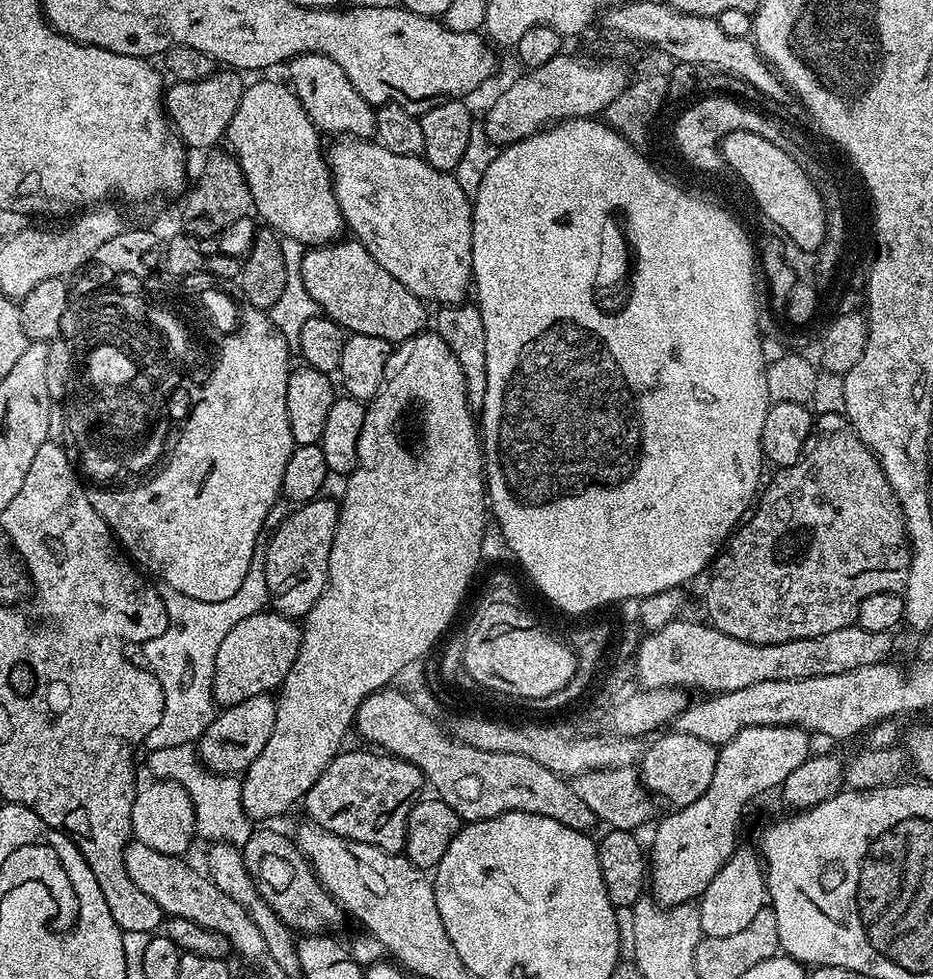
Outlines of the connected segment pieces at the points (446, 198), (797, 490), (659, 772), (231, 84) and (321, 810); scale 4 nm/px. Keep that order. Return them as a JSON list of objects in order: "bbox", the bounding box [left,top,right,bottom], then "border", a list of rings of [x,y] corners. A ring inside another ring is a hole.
[{"bbox":[327,136,472,306],"border":[[[346,136],[327,145],[332,189],[351,235],[406,290],[436,306],[459,304],[472,283],[472,206],[453,173],[439,172],[423,156],[394,154],[372,138]]]},{"bbox":[704,468,912,644],"border":[[[782,468],[775,476],[769,482],[768,489],[766,484],[759,493],[754,511],[733,531],[726,547],[711,565],[710,572],[713,572],[713,576],[709,578],[708,589],[704,592],[704,604],[708,607],[707,619],[712,627],[751,644],[777,644],[798,638],[818,638],[822,634],[830,634],[830,630],[842,630],[855,624],[858,606],[862,606],[862,598],[870,598],[870,594],[900,592],[903,589],[912,554],[908,550],[908,538],[904,534],[904,515],[900,512],[898,501],[892,504],[892,512],[884,512],[884,516],[828,516],[828,512],[824,512],[824,508],[820,508],[820,504],[812,500],[812,488],[820,488],[820,484],[804,484],[800,476],[792,476],[792,472],[785,472]]]},{"bbox":[638,730,717,809],"border":[[[675,730],[665,731],[653,740],[656,741],[643,749],[638,761],[640,780],[649,793],[661,801],[669,800],[677,809],[685,808],[706,794],[706,786],[710,786],[710,778],[714,778],[717,745],[702,742],[702,738],[694,738],[694,734],[682,734]]]},{"bbox":[164,70,245,149],"border":[[[216,70],[211,76],[198,82],[172,82],[164,93],[164,110],[176,133],[189,149],[208,148],[225,139],[230,118],[234,118],[234,110],[238,110],[238,102],[242,98],[245,86],[241,73],[236,70]]]},{"bbox":[302,750,426,854],"border":[[[344,750],[339,756],[335,756],[330,766],[318,778],[318,782],[314,782],[312,789],[304,795],[302,808],[308,811],[307,819],[311,823],[317,824],[319,828],[330,834],[381,848],[383,852],[400,854],[404,850],[410,810],[417,800],[421,799],[423,792],[420,791],[426,788],[426,781],[418,770],[418,766],[405,760],[399,760],[396,756],[381,754],[376,750],[368,751],[372,752]]]}]

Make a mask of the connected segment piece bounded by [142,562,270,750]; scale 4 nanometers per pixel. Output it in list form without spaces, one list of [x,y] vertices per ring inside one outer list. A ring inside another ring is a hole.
[[[253,562],[242,586],[222,602],[198,602],[198,598],[186,598],[169,584],[161,583],[158,591],[166,606],[168,625],[158,638],[144,640],[144,660],[148,671],[153,672],[164,691],[162,722],[146,734],[143,747],[148,750],[165,749],[166,746],[199,741],[200,735],[210,726],[218,714],[218,705],[212,698],[214,658],[218,658],[218,646],[222,638],[250,614],[263,612],[269,607],[268,587],[263,563]]]

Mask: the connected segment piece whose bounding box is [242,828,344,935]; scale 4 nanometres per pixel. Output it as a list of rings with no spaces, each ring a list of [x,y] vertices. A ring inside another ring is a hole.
[[[255,829],[242,847],[242,853],[253,879],[259,882],[261,896],[290,930],[307,935],[324,934],[333,931],[344,919],[343,909],[325,891],[311,869],[311,861],[302,855],[289,835]]]

